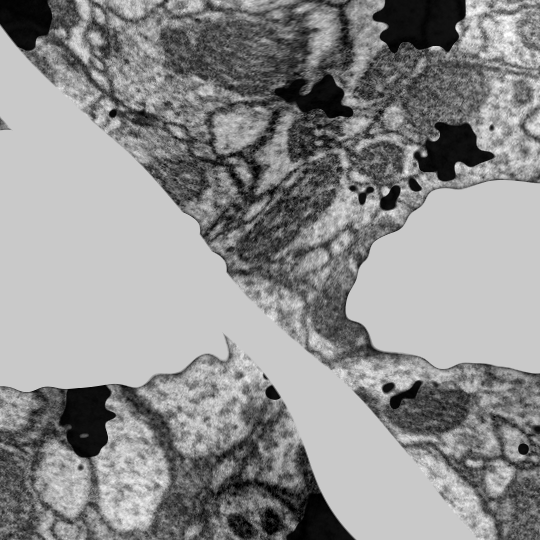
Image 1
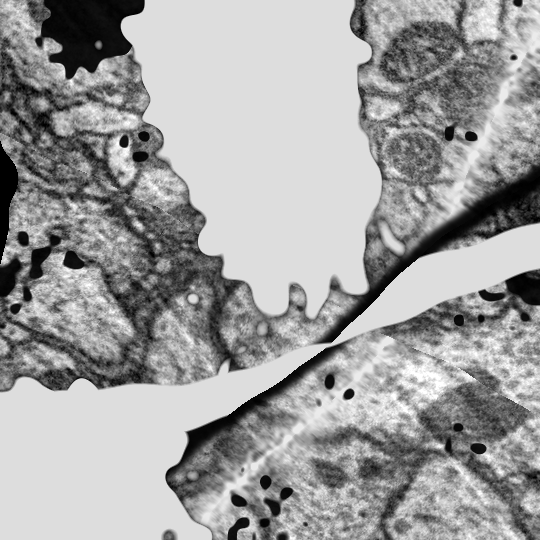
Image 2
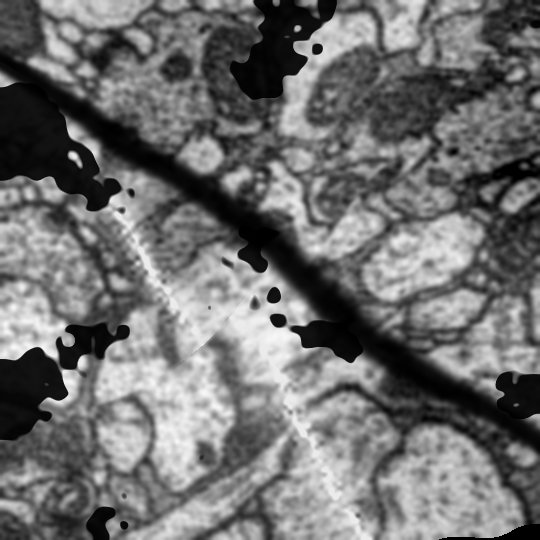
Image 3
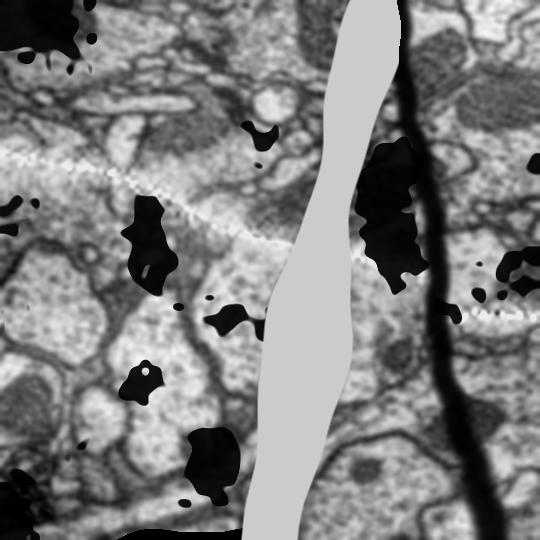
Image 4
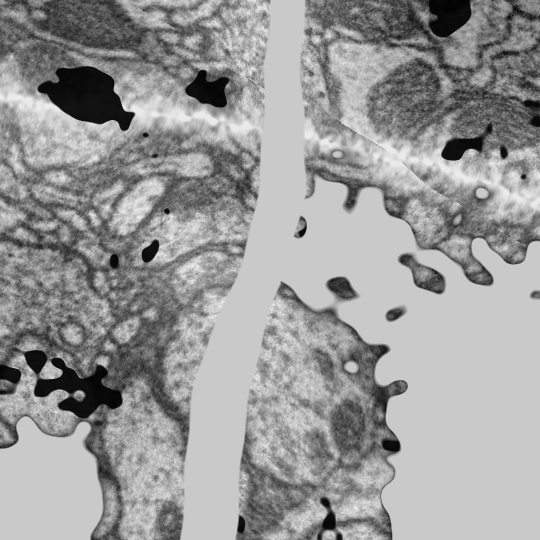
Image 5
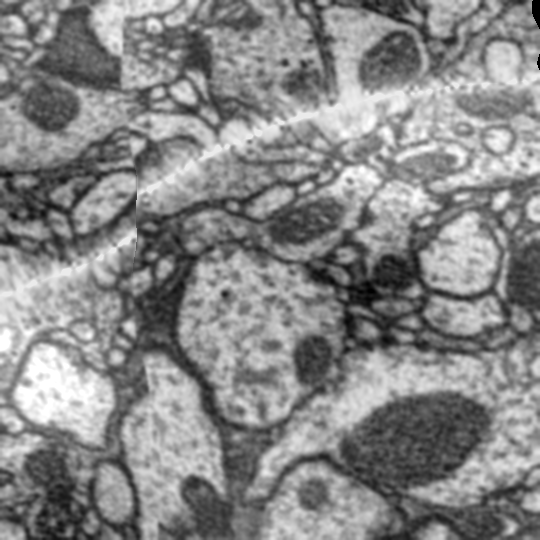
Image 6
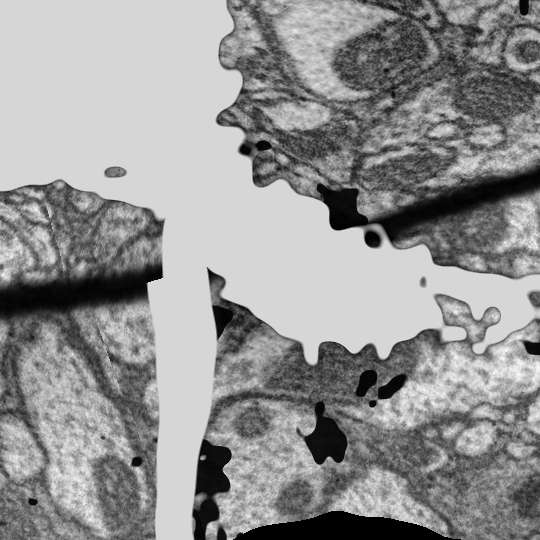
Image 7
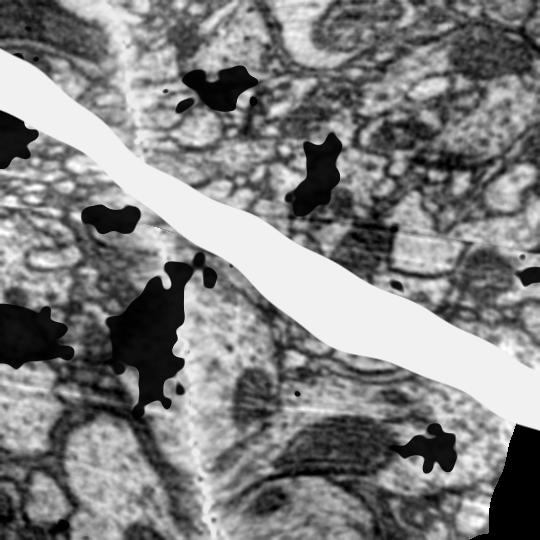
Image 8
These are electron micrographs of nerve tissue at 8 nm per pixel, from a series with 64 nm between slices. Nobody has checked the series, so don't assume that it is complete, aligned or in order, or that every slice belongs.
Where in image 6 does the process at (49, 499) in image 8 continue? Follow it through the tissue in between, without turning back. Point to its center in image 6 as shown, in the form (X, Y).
(114, 498)

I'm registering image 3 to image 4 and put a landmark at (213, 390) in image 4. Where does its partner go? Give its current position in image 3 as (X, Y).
(230, 394)

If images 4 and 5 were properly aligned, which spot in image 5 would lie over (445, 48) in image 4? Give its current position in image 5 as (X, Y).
(413, 80)

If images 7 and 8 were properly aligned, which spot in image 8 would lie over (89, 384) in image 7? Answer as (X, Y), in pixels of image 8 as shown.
(136, 448)

